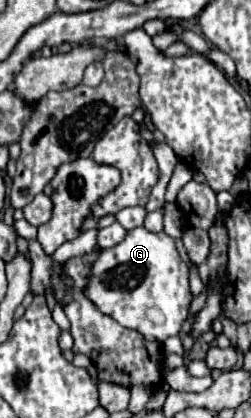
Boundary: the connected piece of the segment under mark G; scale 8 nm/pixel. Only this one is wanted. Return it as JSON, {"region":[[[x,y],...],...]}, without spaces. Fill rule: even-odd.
{"region":[[[144,226],[130,230],[120,244],[100,250],[96,262],[90,264],[88,284],[82,292],[102,314],[160,344],[180,332],[194,300],[188,284],[188,266],[178,256],[174,238],[166,232],[152,234]],[[150,308],[156,308],[156,322],[148,316]]]}

